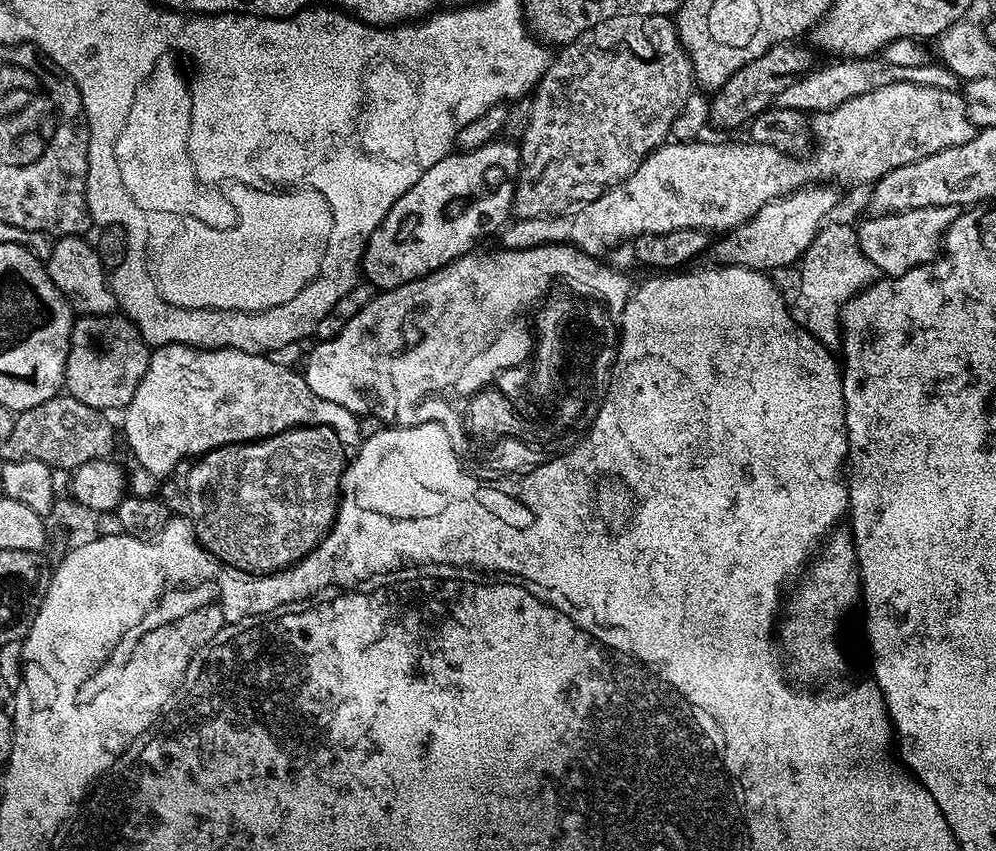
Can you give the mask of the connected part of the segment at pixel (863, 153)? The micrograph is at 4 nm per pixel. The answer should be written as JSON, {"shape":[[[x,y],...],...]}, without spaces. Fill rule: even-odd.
{"shape":[[[894,82],[890,86],[878,86],[878,90],[870,90],[866,94],[858,94],[856,98],[850,98],[846,102],[842,102],[842,106],[831,108],[828,112],[815,113],[811,117],[810,127],[814,137],[814,150],[809,151],[805,156],[799,157],[801,162],[804,163],[804,168],[880,168],[880,177],[885,176],[890,170],[894,170],[898,166],[906,166],[910,162],[918,162],[930,154],[938,154],[947,148],[962,146],[966,142],[970,142],[970,138],[974,138],[978,131],[976,125],[968,117],[966,102],[959,91],[951,92],[950,90],[942,90],[934,86],[920,86],[910,82]]]}

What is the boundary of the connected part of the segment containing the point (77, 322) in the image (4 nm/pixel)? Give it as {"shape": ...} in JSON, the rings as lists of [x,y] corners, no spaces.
{"shape":[[[116,312],[97,316],[77,315],[72,321],[64,367],[67,395],[105,414],[112,414],[115,408],[123,410],[134,398],[134,390],[138,390],[138,382],[142,382],[146,374],[149,355],[149,344],[127,316]]]}

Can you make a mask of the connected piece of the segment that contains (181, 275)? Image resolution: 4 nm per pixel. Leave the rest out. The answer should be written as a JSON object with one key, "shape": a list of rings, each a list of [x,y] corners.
{"shape":[[[300,186],[289,196],[280,196],[280,200],[272,196],[272,204],[238,203],[238,216],[244,219],[244,224],[240,224],[236,232],[208,232],[208,228],[200,228],[200,224],[184,224],[184,232],[160,232],[160,236],[152,236],[152,272],[156,272],[156,284],[160,284],[158,292],[164,292],[166,302],[179,308],[211,308],[218,312],[265,312],[274,306],[288,304],[294,294],[301,292],[318,275],[332,233],[332,211],[322,193]]]}

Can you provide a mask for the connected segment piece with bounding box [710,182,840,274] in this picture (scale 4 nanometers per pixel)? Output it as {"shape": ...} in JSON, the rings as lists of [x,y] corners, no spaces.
{"shape":[[[813,182],[803,188],[795,188],[785,196],[771,200],[758,214],[736,228],[730,228],[711,245],[710,256],[720,266],[749,268],[765,274],[775,273],[775,268],[784,268],[787,264],[795,265],[805,250],[814,242],[814,238],[824,227],[828,216],[836,208],[840,196],[828,182]]]}

